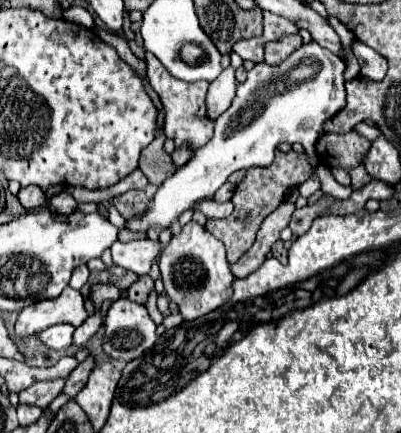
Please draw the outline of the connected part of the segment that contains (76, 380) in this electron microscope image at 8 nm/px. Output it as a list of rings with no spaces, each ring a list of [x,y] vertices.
[[[89,355],[83,363],[79,363],[79,365],[77,365],[77,369],[75,369],[75,371],[71,371],[71,373],[69,373],[63,393],[67,393],[67,395],[75,397],[75,395],[81,391],[81,387],[85,387],[87,377],[89,377],[89,373],[93,371],[93,367],[95,367],[95,359]]]

